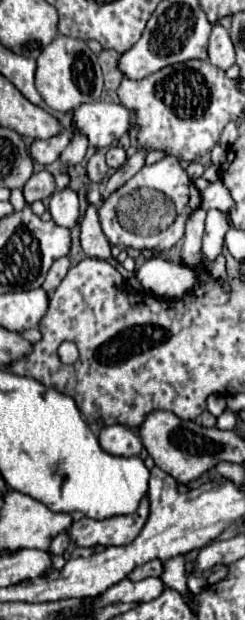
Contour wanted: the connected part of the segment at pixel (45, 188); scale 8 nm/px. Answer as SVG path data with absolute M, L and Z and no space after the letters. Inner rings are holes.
M42 170L42 172L34 174L34 176L26 182L26 186L22 188L22 192L24 192L24 200L26 200L28 206L32 206L32 204L38 202L38 200L46 200L46 198L50 198L52 192L54 192L54 188L56 188L56 184L54 184L54 176L52 176L50 172Z

